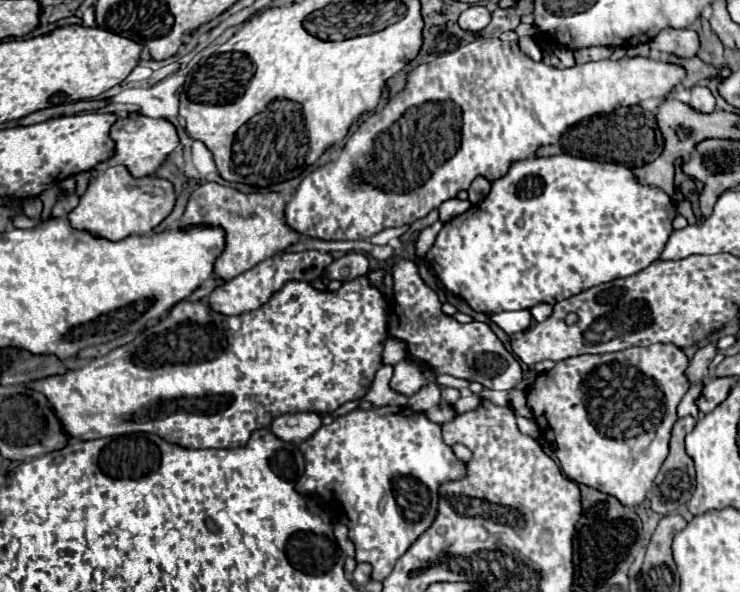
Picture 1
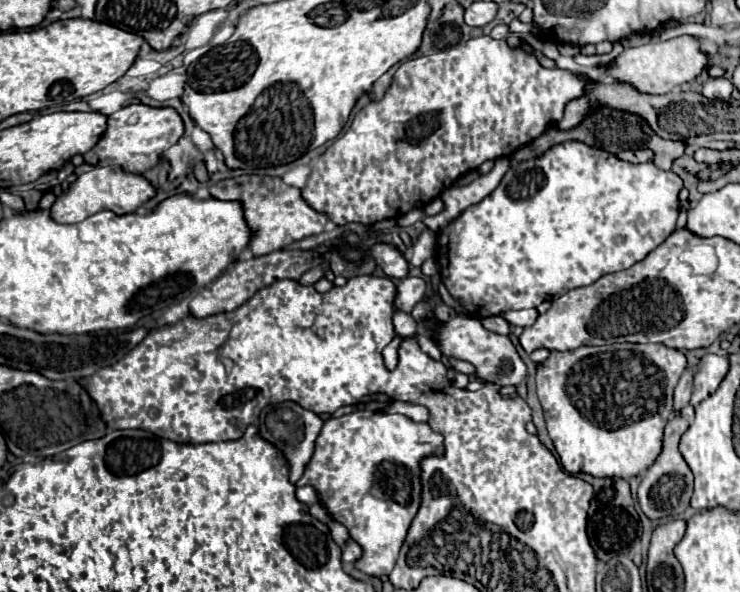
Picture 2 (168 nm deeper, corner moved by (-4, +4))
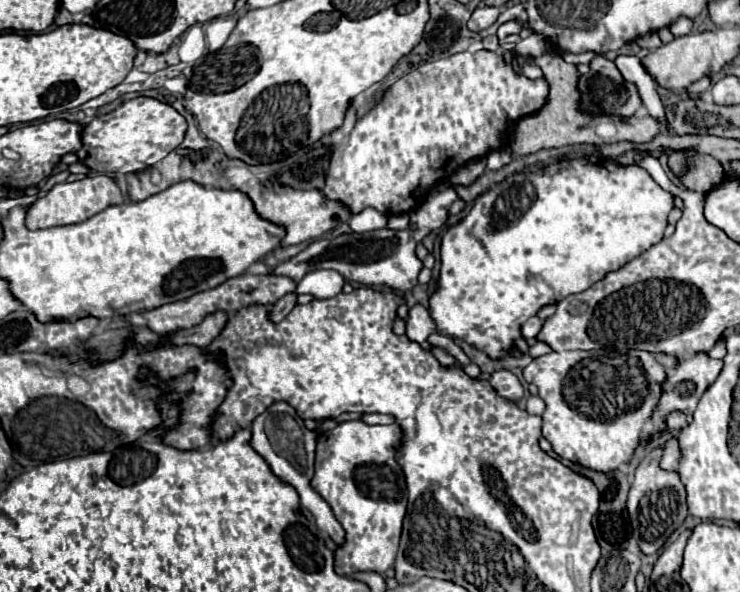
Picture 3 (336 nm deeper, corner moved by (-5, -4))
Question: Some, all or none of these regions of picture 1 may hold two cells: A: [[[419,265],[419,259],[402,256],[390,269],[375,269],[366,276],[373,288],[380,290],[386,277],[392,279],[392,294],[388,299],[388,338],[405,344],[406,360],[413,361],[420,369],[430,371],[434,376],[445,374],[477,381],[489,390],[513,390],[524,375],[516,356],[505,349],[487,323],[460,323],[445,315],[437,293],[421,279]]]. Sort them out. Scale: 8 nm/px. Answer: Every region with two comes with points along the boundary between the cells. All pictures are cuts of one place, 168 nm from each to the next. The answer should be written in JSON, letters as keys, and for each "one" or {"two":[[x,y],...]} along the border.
{"A":"one"}

